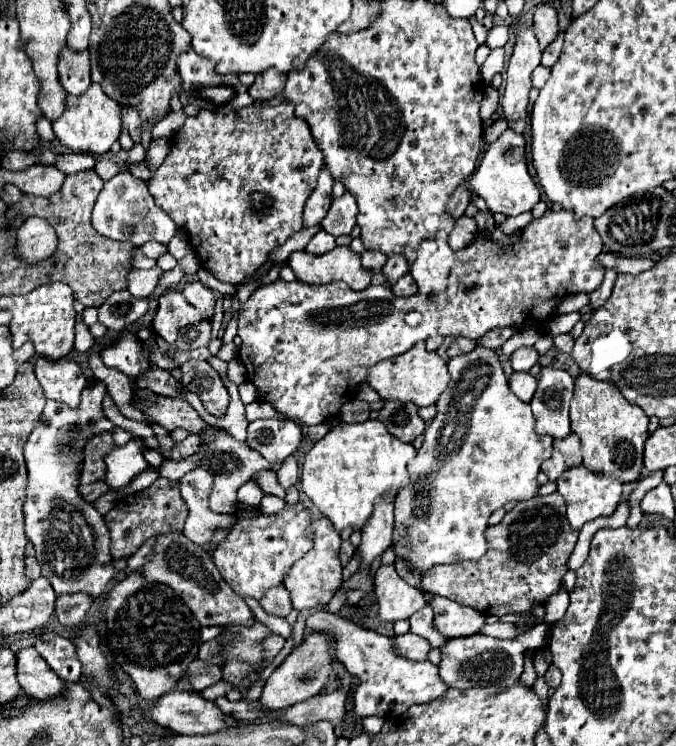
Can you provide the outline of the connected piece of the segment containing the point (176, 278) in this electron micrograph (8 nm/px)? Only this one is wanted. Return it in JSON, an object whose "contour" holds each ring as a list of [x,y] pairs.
{"contour":[[[176,266],[176,268],[170,270],[170,272],[162,272],[162,276],[160,276],[160,280],[158,280],[158,288],[160,288],[160,290],[166,290],[166,288],[170,288],[170,286],[176,286],[182,278],[184,278],[184,272],[180,270],[180,266]]]}

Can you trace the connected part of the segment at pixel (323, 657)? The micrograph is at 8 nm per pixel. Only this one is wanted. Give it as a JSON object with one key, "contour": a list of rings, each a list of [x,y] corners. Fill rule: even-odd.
{"contour":[[[322,632],[310,634],[298,648],[292,650],[292,654],[272,672],[272,676],[266,680],[262,696],[258,700],[262,714],[272,714],[290,708],[292,704],[304,702],[324,690],[324,682],[330,674],[330,654],[328,654],[328,640]]]}

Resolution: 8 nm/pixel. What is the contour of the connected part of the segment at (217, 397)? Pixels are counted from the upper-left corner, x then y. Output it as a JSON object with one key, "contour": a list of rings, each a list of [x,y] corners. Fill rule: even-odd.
{"contour":[[[188,360],[186,364],[180,366],[180,372],[182,372],[180,384],[188,392],[194,392],[212,416],[222,416],[226,412],[228,392],[224,388],[218,372],[208,362]]]}

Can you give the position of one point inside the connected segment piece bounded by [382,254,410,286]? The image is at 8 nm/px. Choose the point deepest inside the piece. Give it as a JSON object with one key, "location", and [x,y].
{"location":[396,266]}

